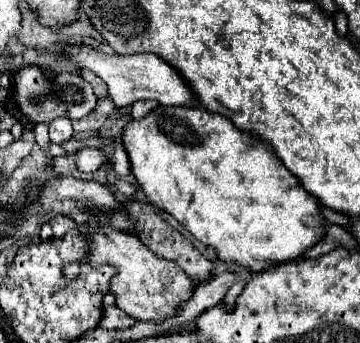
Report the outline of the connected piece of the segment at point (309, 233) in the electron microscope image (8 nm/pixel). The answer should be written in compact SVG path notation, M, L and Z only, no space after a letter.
M155 107L143 119L131 119L121 131L121 143L131 161L131 173L147 199L173 215L195 239L215 247L217 257L235 261L251 271L273 263L297 259L323 237L323 219L317 199L305 191L299 179L249 133L239 131L227 117L203 107Z

